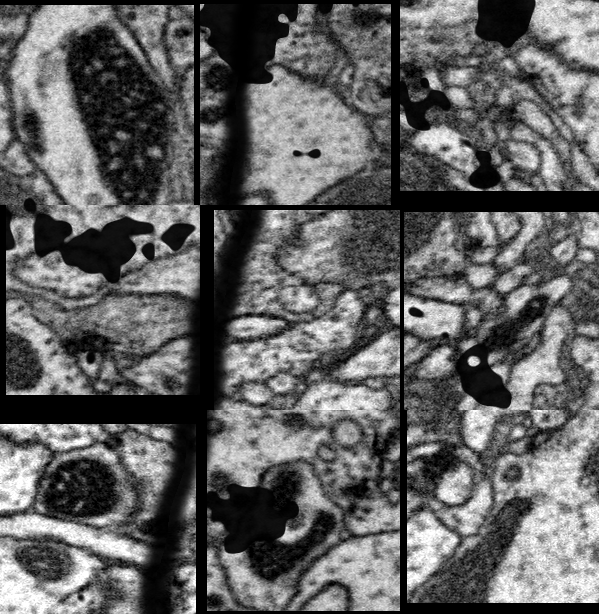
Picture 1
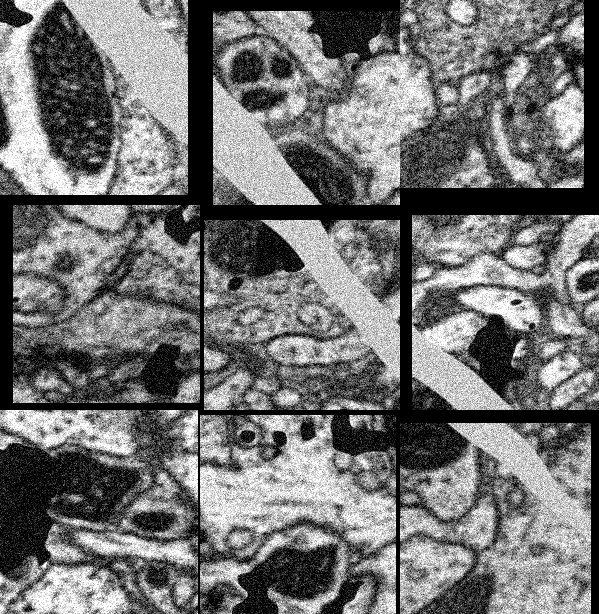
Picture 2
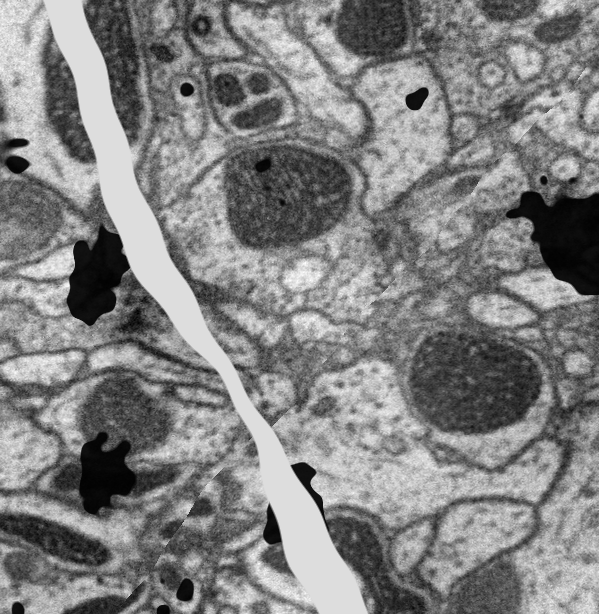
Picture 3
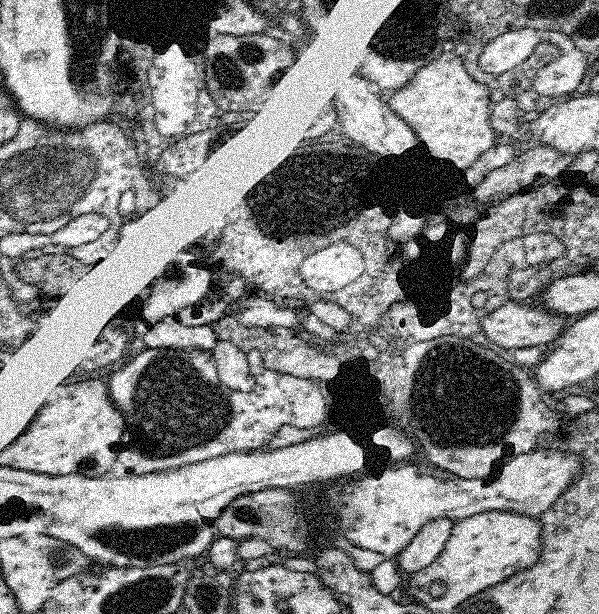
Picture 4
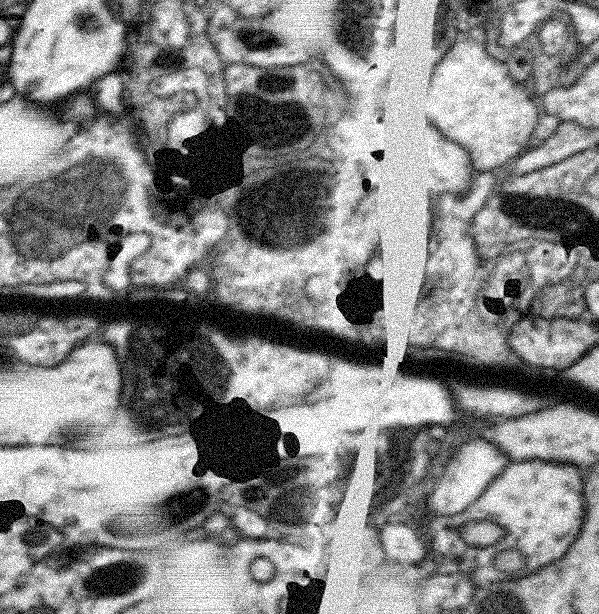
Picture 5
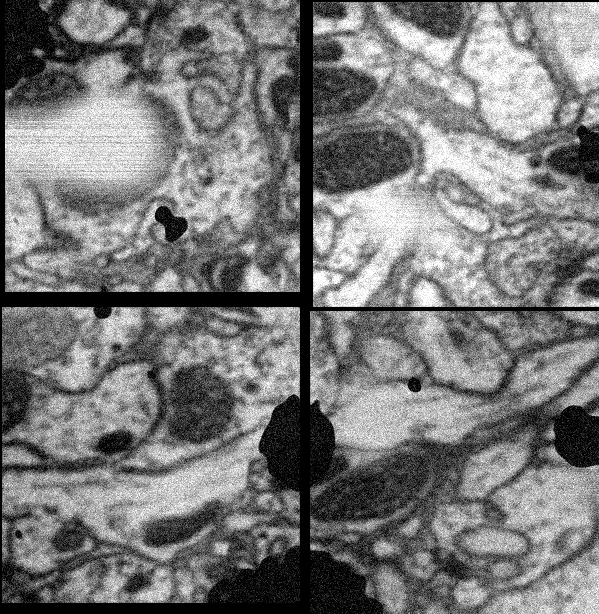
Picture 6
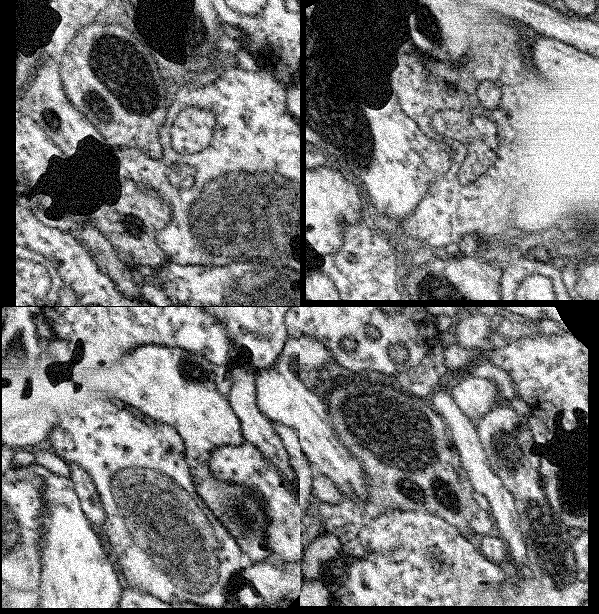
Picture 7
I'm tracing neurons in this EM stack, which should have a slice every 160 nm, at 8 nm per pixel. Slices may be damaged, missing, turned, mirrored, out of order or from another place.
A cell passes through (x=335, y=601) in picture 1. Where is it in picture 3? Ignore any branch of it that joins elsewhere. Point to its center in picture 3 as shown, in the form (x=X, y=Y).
(x=408, y=550)

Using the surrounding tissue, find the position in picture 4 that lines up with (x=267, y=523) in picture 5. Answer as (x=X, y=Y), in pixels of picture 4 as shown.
(x=284, y=545)

